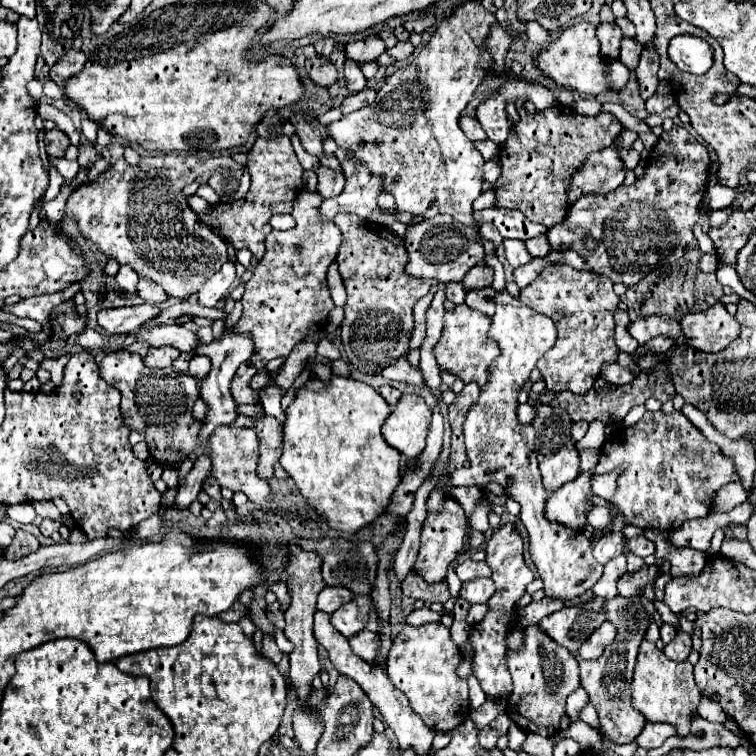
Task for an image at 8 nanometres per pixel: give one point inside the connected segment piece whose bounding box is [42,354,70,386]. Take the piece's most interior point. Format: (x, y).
(56, 365)

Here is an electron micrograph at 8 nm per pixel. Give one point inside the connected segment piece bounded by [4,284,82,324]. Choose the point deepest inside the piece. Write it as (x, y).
(37, 308)

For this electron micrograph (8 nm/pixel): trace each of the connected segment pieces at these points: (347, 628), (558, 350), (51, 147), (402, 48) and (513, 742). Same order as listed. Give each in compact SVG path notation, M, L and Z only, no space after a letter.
M354 596L348 604L342 604L332 616L330 622L332 626L336 626L336 630L350 638L354 634L358 634L366 622L368 622L368 614L370 614L370 596Z
M550 264L530 286L520 292L520 300L532 310L552 318L558 328L556 348L550 348L538 360L538 370L546 380L546 390L570 390L574 394L586 394L600 376L602 364L614 362L620 352L614 344L616 324L612 318L620 298L612 290L612 280L574 270L568 264Z
M54 128L54 130L46 132L46 136L44 136L44 144L46 144L46 152L48 152L48 156L64 158L64 152L66 152L66 148L70 146L70 140L68 140L68 136L66 136L60 128Z
M398 42L392 50L388 50L388 54L392 54L392 56L396 56L398 60L404 60L404 58L408 58L410 54L412 54L412 44L410 42Z
M510 728L510 730L508 730L508 748L518 750L520 744L524 742L524 738L526 738L526 732L524 732L524 730L520 730L520 728Z

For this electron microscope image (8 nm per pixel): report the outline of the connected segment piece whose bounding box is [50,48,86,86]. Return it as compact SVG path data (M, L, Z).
M68 50L52 68L50 68L50 80L54 80L58 86L64 86L64 82L80 72L84 68L86 56L82 50Z

